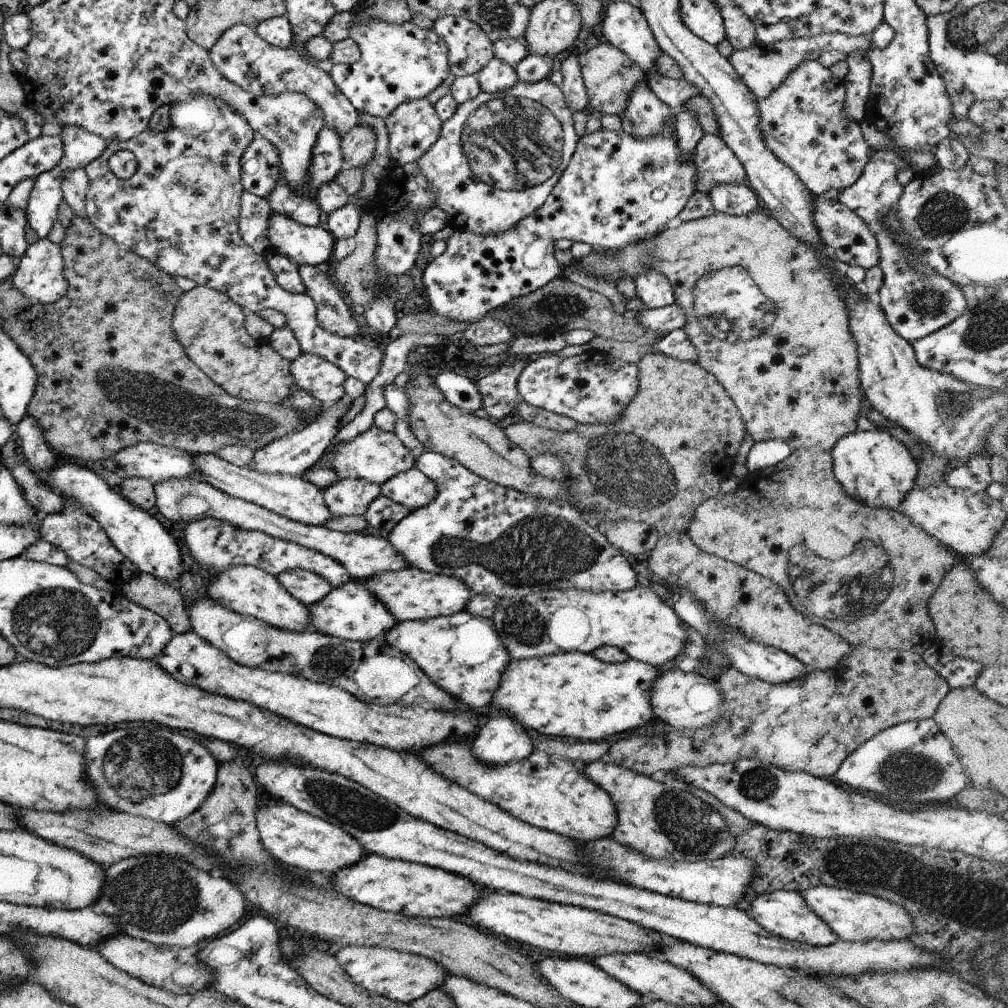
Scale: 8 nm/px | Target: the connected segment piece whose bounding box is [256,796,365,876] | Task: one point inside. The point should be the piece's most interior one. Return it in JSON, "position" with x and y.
{"position":[294,838]}

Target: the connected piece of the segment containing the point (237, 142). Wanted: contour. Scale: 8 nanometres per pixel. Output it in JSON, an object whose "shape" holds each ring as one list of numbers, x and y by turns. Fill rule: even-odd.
{"shape":[[188,94,182,101,170,105,168,120,169,126,164,130,149,128,126,142,109,142,106,150,84,167,90,180,86,194,87,220,118,246,134,252,164,273,182,276,196,282,197,286,218,290,246,313,259,315,265,309,282,312,304,353,324,358,338,366,346,376,352,376,364,385,370,384,379,374,382,352,366,346,357,338,340,337,324,330,318,324,314,300,305,293,286,292,276,282,265,258,256,254,242,239,239,220,245,190,242,187,241,158,254,140,252,128,242,112,238,114,238,110,222,102,222,98,210,94],[123,149,132,152,138,162,136,174,128,179,115,176,108,165,112,154]]}

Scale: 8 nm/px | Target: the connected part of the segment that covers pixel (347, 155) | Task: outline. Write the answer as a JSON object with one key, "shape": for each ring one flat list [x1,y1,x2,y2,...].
{"shape":[[358,124,342,138,344,169,364,167,374,157,377,134,371,126]]}

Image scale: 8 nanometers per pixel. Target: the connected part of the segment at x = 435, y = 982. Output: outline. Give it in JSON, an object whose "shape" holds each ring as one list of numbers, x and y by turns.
{"shape":[[346,946,338,951,336,958,339,967,351,976,351,981,362,986,362,989,408,1005,424,994,438,989,447,974,434,960,384,947]]}

